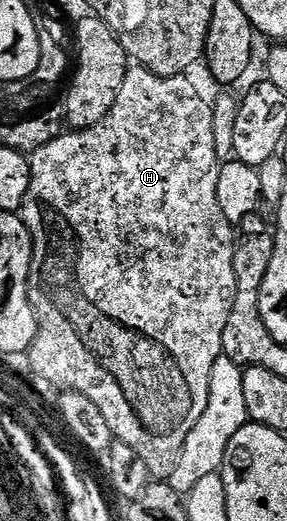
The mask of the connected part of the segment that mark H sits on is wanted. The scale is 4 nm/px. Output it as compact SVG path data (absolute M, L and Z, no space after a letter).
M142 66L128 67L121 94L117 94L117 102L113 102L113 110L105 119L92 128L68 131L49 142L49 146L41 146L41 150L30 153L31 185L21 209L22 218L31 232L31 240L35 243L35 252L67 254L67 264L83 264L83 268L91 270L91 276L85 274L85 270L41 270L38 275L51 287L49 292L54 302L74 316L72 324L79 336L85 336L86 341L90 341L88 350L120 385L127 387L134 415L140 418L139 426L128 424L115 428L114 439L119 444L128 444L136 452L135 456L148 465L150 475L155 478L171 477L175 463L181 458L181 450L185 450L185 438L193 426L201 422L201 414L205 414L209 406L211 375L217 358L223 355L225 330L239 289L235 273L236 229L225 218L221 202L217 200L217 178L221 163L214 149L214 110L209 100L195 89L194 82L187 79L191 78L186 75L158 76Z

